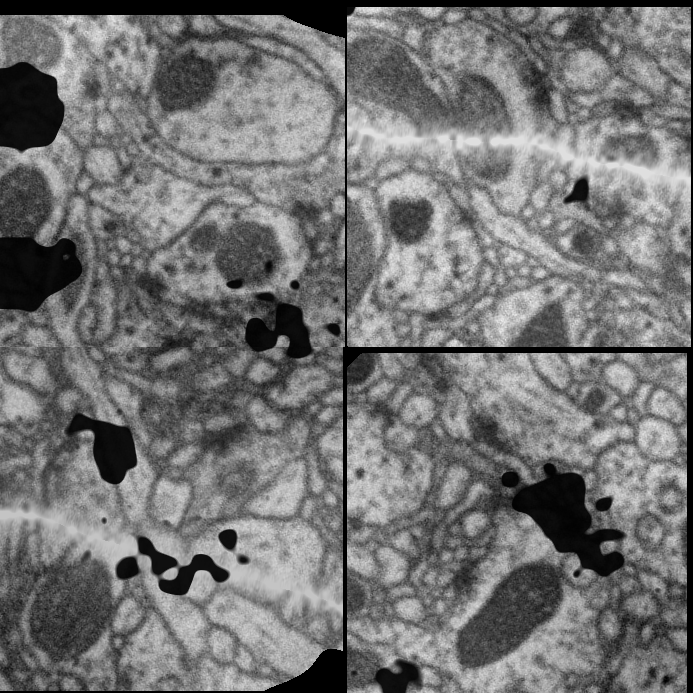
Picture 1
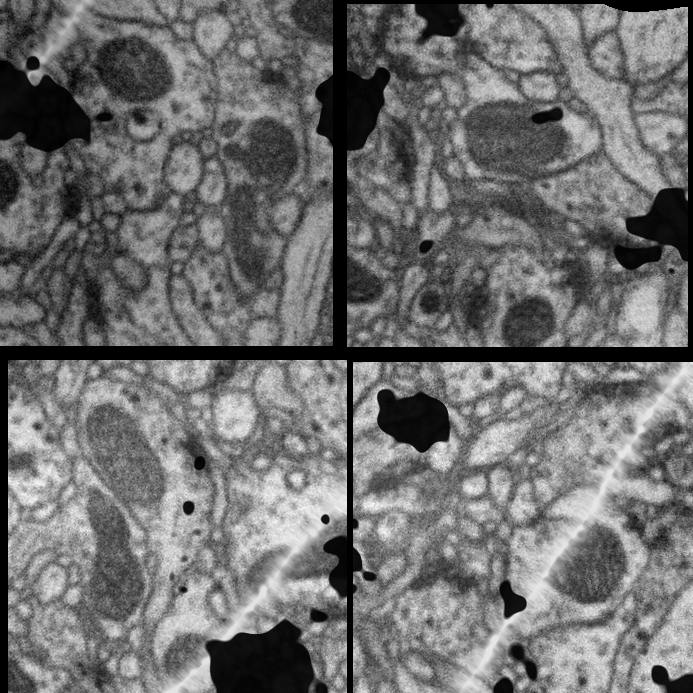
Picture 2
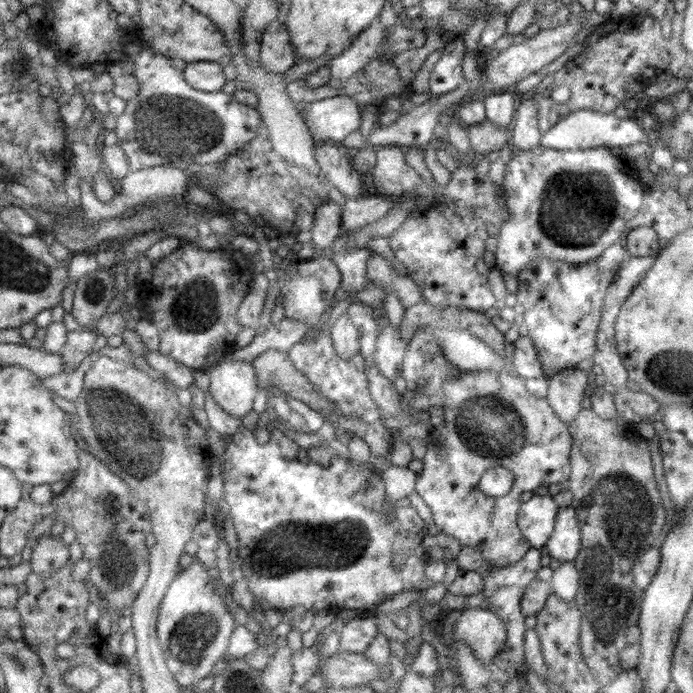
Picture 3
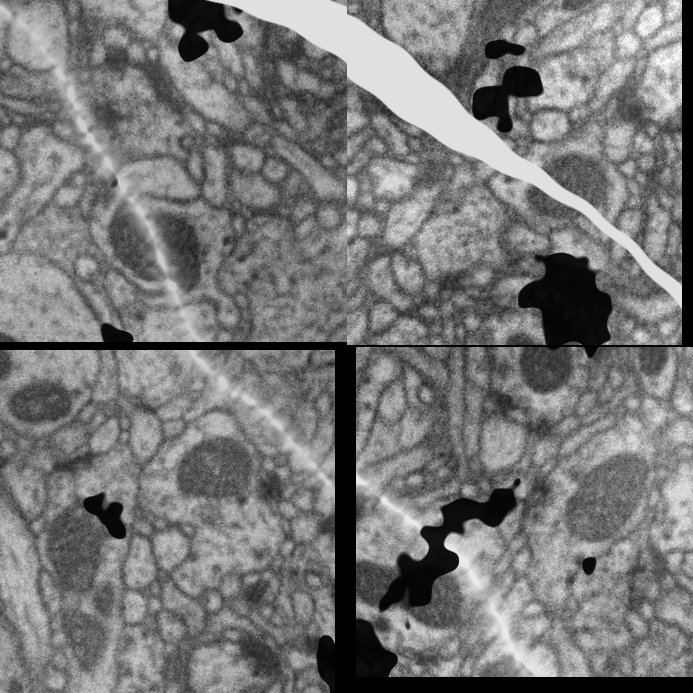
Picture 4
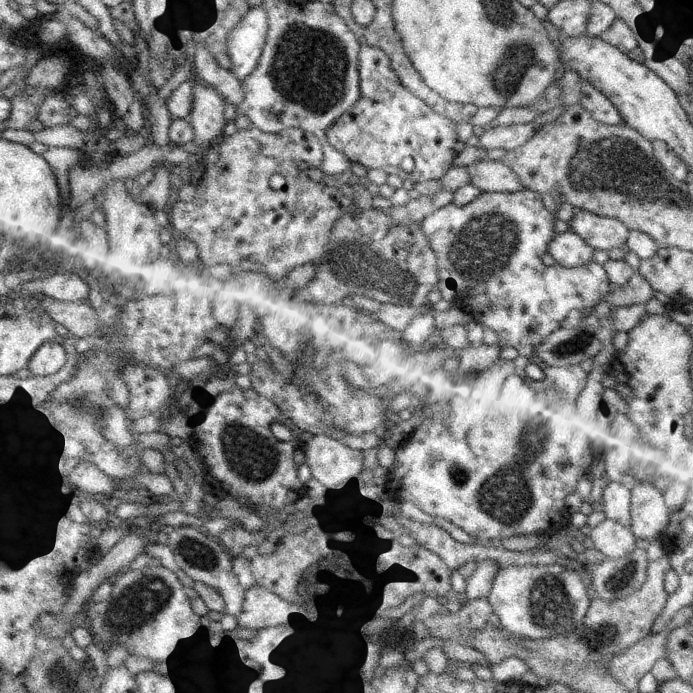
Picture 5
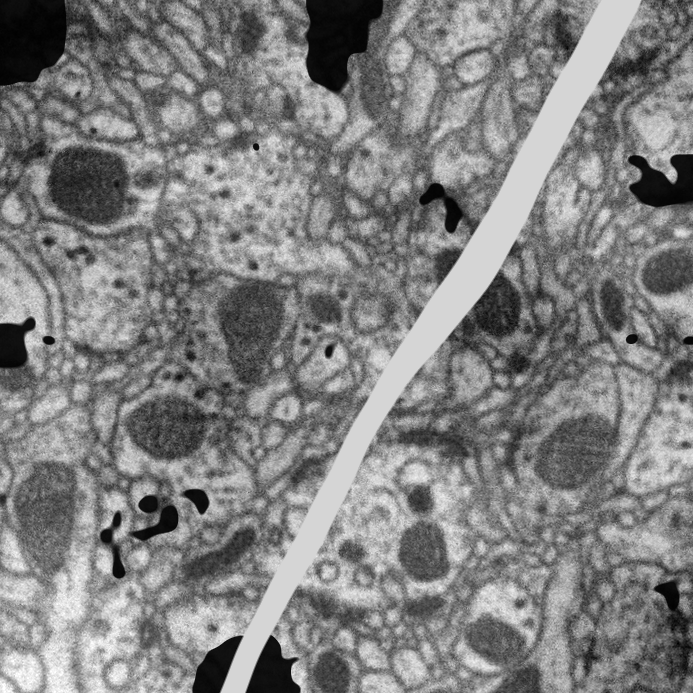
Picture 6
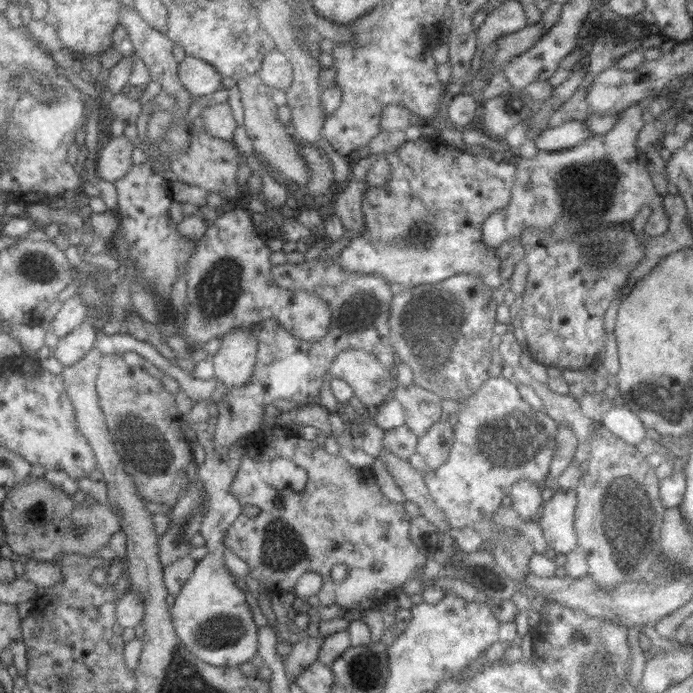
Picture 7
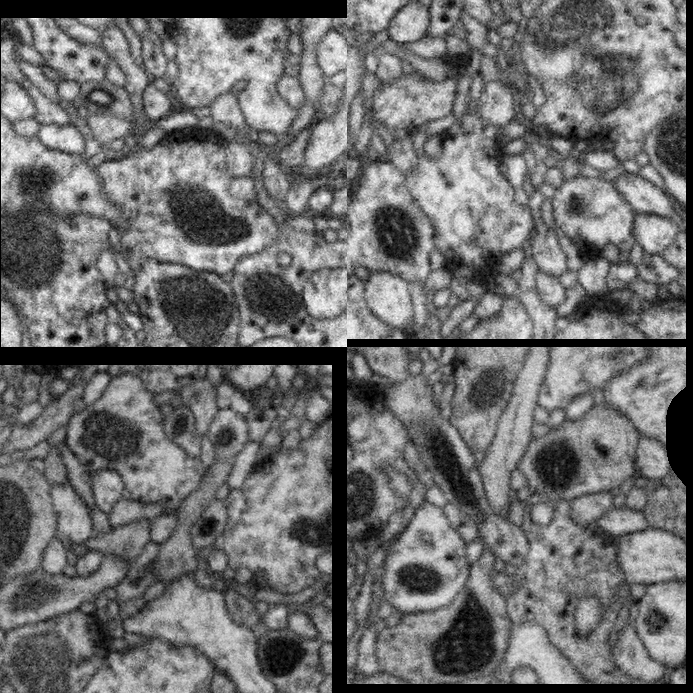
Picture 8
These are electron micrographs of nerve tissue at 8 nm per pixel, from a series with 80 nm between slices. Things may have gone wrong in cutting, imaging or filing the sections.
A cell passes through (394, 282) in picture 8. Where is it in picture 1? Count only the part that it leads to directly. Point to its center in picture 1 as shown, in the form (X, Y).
(585, 70)

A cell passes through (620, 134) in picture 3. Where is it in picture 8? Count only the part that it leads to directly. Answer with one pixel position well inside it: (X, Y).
(65, 138)

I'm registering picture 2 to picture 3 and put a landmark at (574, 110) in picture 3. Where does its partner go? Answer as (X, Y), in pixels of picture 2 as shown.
(575, 480)

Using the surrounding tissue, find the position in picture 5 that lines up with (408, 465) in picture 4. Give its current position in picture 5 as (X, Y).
(398, 394)

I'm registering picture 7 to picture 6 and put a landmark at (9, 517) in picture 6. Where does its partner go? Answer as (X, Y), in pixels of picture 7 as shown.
(664, 527)

